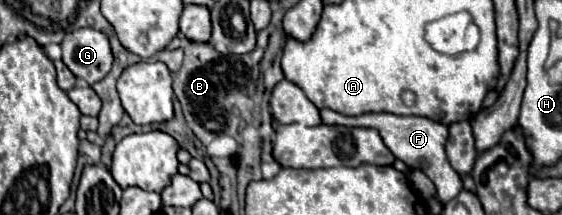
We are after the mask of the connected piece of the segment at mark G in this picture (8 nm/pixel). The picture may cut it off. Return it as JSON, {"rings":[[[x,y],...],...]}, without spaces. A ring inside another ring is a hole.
{"rings":[[[79,28],[69,32],[63,42],[63,62],[77,76],[95,84],[103,80],[113,64],[109,40],[103,32],[93,28]]]}

